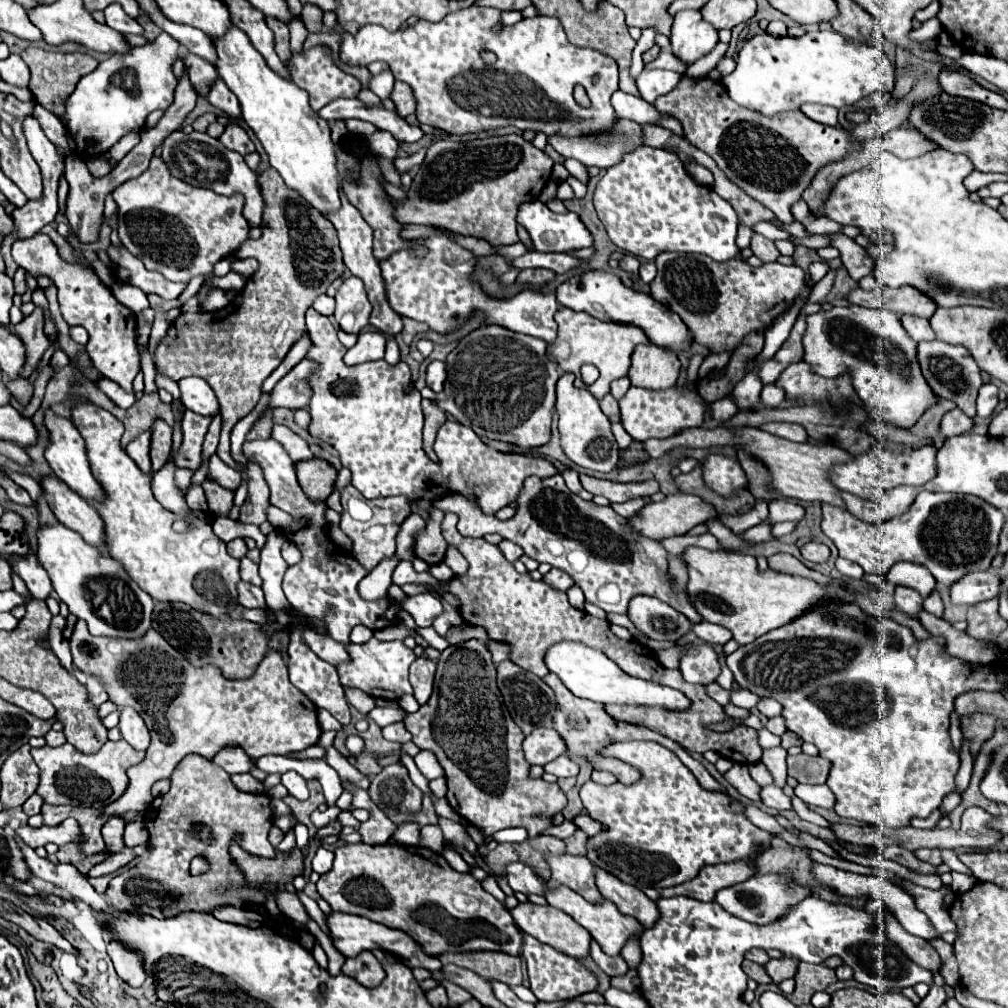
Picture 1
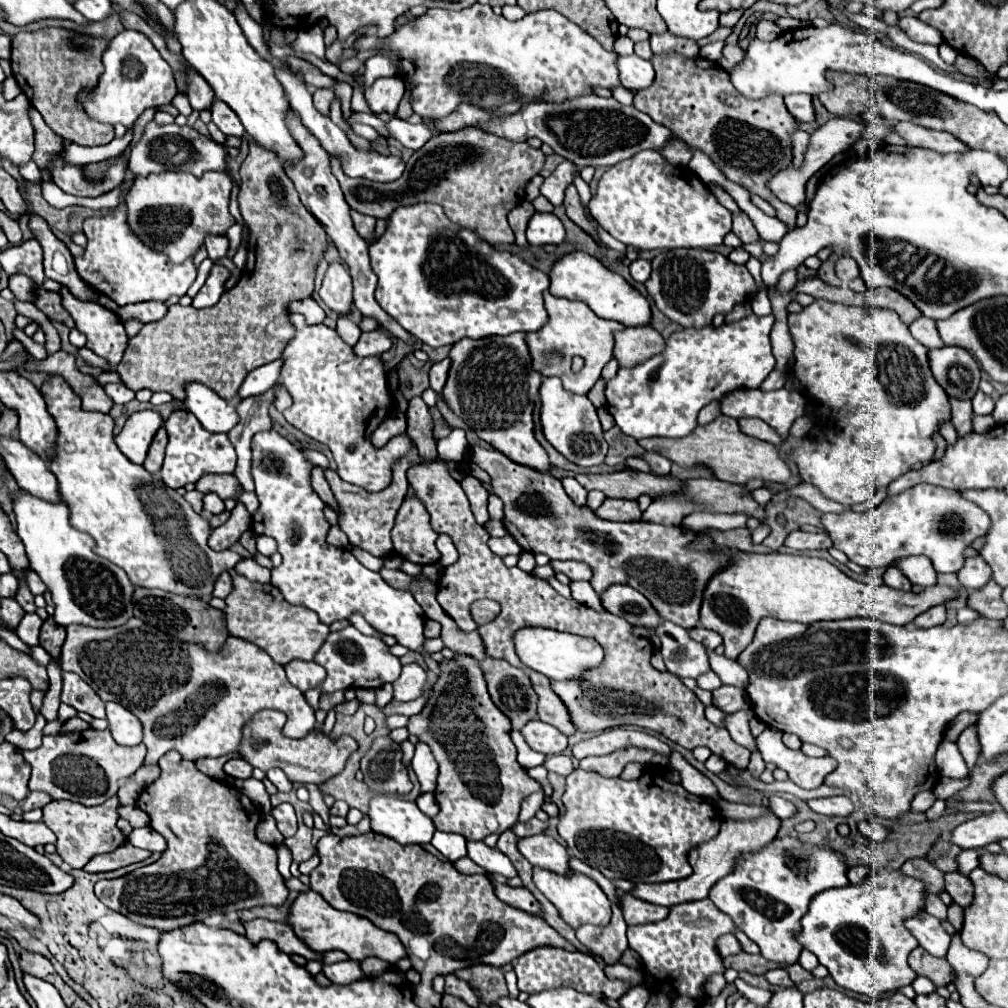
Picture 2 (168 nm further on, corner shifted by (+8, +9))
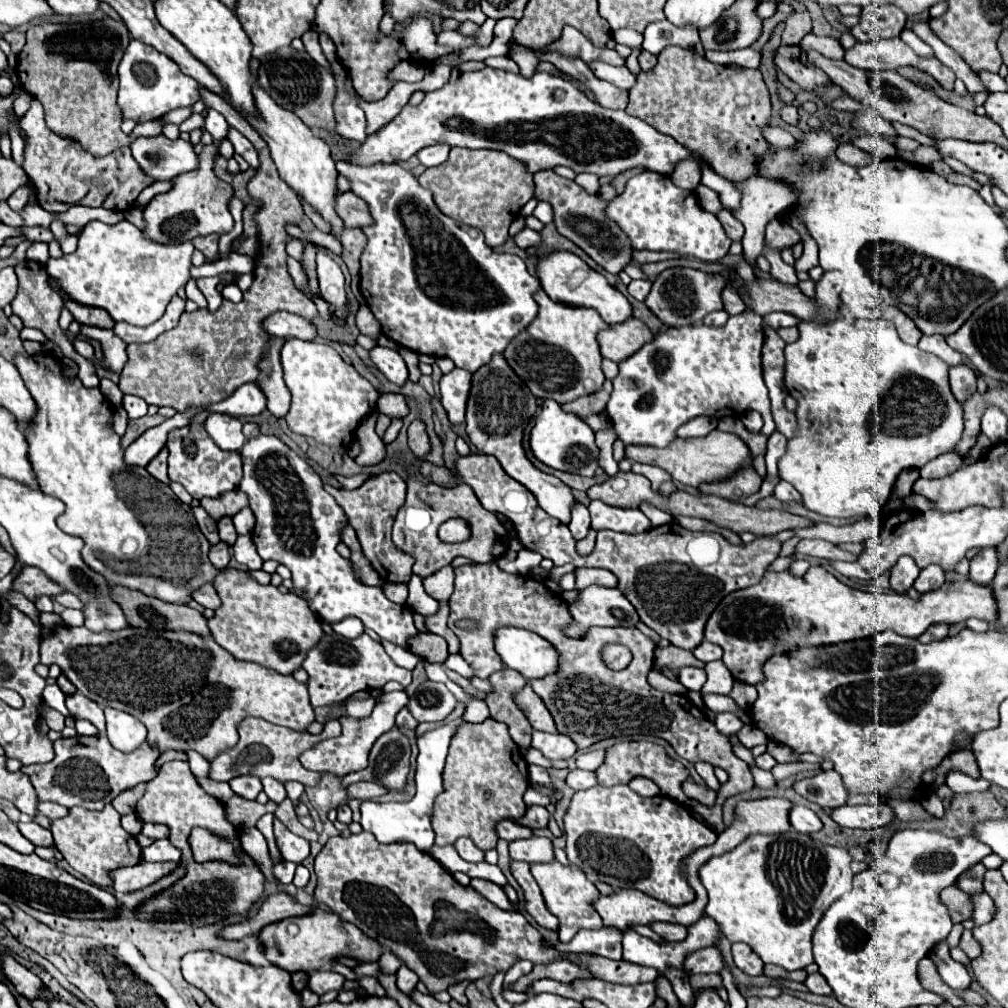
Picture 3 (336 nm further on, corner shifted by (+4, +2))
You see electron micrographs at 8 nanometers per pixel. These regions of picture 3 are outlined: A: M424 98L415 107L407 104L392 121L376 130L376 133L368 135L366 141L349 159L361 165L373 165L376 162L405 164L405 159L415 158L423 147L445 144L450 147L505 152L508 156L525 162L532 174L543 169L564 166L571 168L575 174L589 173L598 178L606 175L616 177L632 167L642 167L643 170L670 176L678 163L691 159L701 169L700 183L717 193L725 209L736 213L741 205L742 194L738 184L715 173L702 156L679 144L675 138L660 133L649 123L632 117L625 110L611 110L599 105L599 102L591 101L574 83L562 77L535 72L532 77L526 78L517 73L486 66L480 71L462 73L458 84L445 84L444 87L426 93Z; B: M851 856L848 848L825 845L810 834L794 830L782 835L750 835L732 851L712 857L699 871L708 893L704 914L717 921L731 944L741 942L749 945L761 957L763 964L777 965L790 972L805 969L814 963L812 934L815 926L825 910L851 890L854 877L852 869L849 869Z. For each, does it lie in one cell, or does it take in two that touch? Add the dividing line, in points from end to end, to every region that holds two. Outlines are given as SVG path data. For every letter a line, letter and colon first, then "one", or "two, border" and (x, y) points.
A: one
B: one

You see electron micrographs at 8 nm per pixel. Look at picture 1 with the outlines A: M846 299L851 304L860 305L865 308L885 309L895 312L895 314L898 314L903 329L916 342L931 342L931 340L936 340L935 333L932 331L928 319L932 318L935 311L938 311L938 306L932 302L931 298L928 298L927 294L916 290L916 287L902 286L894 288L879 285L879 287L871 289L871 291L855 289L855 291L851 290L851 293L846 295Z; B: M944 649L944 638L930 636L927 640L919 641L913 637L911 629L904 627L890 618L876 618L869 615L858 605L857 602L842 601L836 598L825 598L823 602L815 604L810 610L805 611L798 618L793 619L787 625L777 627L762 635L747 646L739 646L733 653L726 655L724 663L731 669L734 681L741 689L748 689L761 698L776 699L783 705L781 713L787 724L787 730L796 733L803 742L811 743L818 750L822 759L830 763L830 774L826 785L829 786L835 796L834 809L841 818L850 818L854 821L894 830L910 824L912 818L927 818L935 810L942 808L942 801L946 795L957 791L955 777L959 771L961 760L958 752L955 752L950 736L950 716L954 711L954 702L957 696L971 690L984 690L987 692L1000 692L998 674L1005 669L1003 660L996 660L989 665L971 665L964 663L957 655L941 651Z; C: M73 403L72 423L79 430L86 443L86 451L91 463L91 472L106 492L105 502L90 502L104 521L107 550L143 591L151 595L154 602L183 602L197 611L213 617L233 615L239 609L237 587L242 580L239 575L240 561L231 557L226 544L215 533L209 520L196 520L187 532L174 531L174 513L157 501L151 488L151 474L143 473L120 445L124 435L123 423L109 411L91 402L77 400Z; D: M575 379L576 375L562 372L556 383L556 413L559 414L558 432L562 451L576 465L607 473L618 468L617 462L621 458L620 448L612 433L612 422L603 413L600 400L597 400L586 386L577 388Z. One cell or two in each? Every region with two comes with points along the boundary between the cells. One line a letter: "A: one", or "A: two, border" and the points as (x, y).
A: two, border (898, 314), (916, 314), (927, 319)
B: one
C: one
D: one

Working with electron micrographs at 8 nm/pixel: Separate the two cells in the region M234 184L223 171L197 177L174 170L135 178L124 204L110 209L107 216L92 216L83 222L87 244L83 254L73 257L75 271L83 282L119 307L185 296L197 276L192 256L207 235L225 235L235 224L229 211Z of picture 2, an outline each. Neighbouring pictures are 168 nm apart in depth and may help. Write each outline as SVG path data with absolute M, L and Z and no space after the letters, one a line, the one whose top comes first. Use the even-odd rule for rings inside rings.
M176 170L139 176L124 197L129 226L140 242L163 252L172 264L181 264L194 256L207 235L225 235L235 224L229 211L234 184L223 171L209 171L200 177Z
M124 204L110 209L107 216L88 217L83 222L82 231L87 244L83 254L73 257L75 271L83 282L111 298L119 307L138 302L165 302L171 296L185 296L197 276L193 257L186 258L181 264L172 264L163 252L140 242L129 226Z

